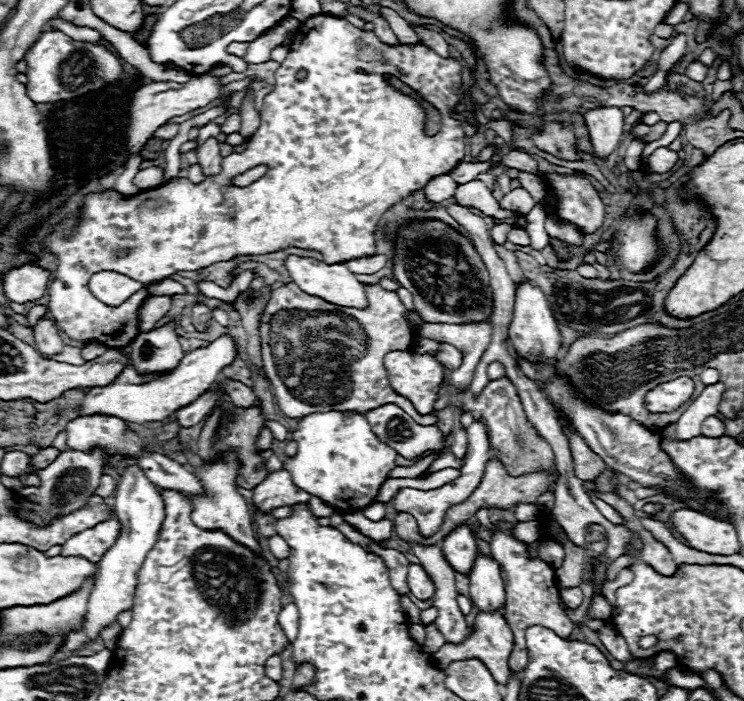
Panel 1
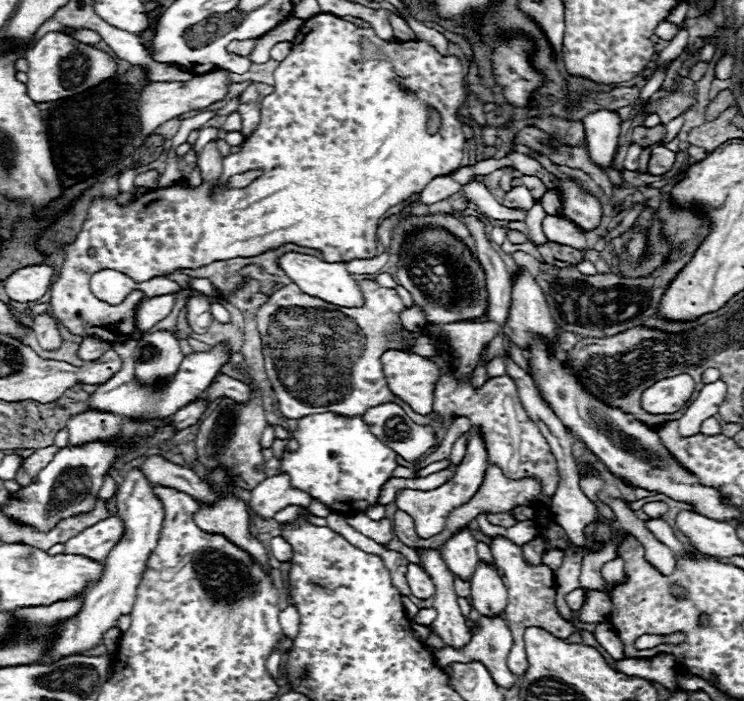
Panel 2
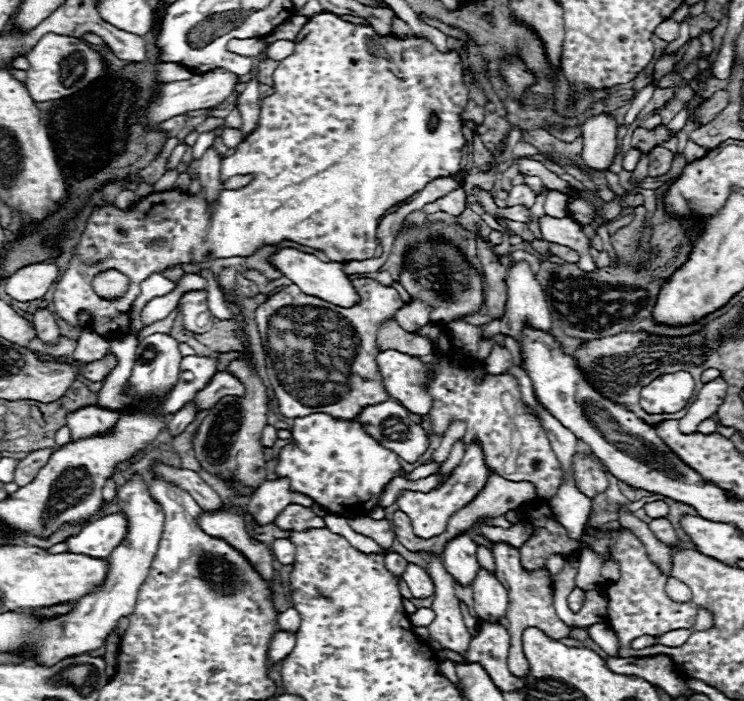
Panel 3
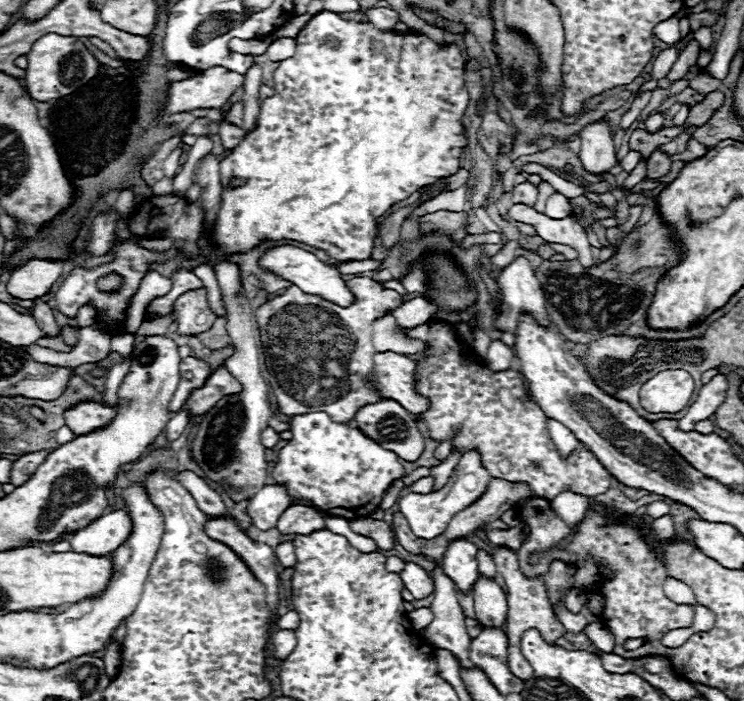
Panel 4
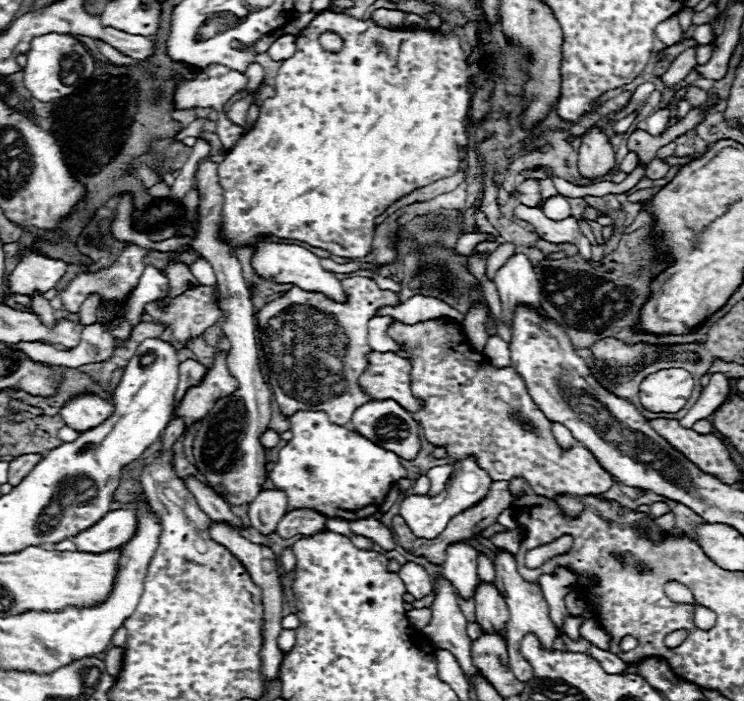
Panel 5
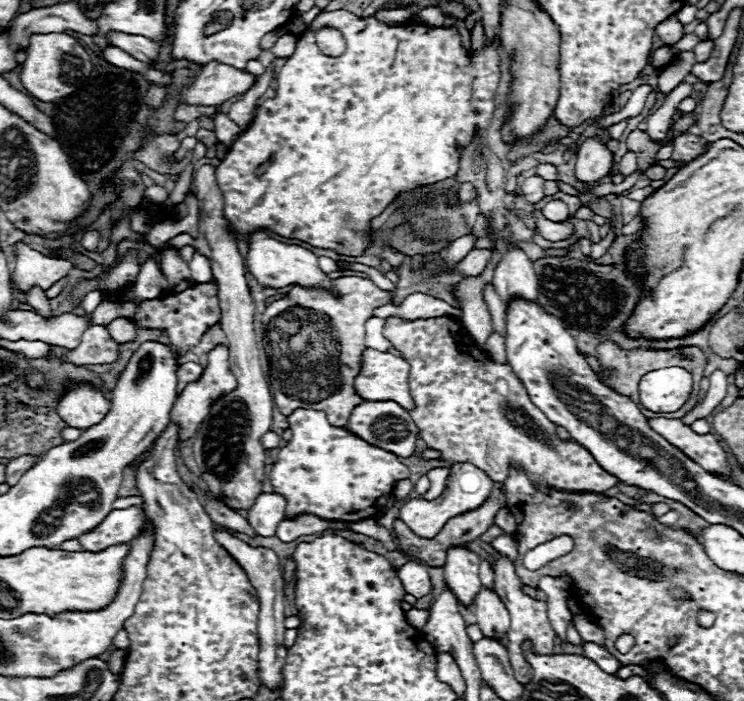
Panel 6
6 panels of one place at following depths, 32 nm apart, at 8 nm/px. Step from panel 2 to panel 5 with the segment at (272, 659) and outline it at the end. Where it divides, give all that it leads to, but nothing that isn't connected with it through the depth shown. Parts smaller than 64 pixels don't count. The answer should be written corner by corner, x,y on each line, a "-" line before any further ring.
284,630
284,632
280,634
280,638
278,638
278,646
280,646
284,652
288,652
294,644
296,644
296,632
294,632
294,630

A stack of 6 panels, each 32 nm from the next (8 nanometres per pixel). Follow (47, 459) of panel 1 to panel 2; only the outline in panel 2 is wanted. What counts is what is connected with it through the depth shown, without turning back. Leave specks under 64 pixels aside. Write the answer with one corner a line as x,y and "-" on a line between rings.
48,446
48,448
40,448
36,450
34,454
30,454
24,462
22,462
22,468
18,468
16,472
16,482
20,486
26,486
30,480
34,480
34,476
52,460
52,456
58,452
56,446

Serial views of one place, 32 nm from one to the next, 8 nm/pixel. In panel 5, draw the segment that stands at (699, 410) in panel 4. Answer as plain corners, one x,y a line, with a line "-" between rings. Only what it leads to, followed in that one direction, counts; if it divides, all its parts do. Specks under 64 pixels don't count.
714,372
710,376
708,388
702,390
698,402
688,410
688,414
680,420
680,424
684,428
692,428
692,424
696,420
702,420
702,418
712,416
714,410
724,402
726,394
728,394
728,378
722,372

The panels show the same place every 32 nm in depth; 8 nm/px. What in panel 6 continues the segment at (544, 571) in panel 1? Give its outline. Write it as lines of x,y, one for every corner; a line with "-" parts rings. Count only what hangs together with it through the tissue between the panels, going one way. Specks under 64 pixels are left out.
500,558
496,564
494,564
494,576
496,576
496,592
498,596
502,596
502,604
506,604
506,610
510,612
510,628
508,628
508,634
506,634
506,650
508,650
508,656
510,656
510,664
512,664
512,670
514,670
514,676
520,684
528,684
532,680
532,668
530,664
526,662
524,654
522,654
522,644
526,640
532,642
532,648
534,652
542,652
542,654
554,654
554,630
550,626
550,620
548,620
548,606
546,602
538,602
538,600
532,600
530,596
522,594
520,586
520,578
516,576
514,572
514,564
508,560
508,558

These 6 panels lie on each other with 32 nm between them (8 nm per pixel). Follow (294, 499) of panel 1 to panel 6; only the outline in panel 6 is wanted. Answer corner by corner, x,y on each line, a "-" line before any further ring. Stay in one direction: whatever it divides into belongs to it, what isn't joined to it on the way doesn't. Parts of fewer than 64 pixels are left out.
260,494
256,504
248,510
248,522
260,536
274,536
278,524
284,520
286,500
276,494

